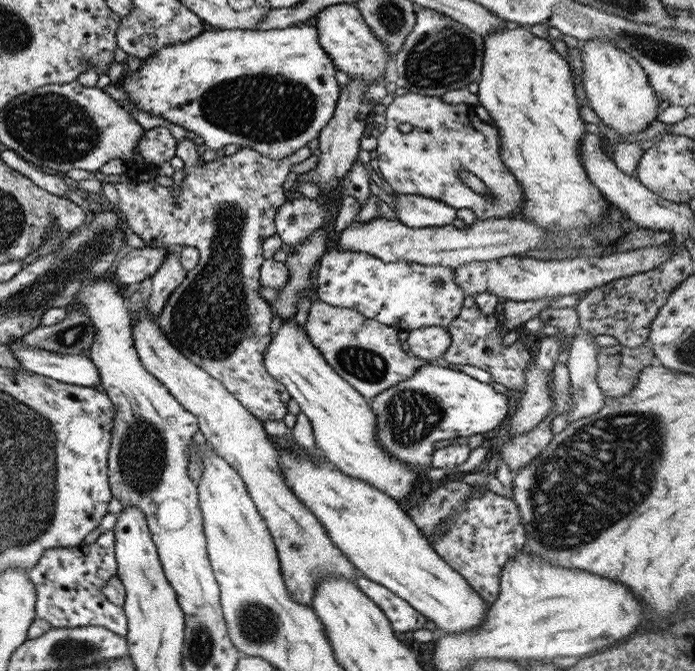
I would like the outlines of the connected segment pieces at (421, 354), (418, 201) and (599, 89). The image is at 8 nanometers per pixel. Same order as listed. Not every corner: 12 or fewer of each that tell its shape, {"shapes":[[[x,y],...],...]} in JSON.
{"shapes":[[[445,327],[408,331],[409,352],[431,361],[451,342]],[[393,193],[393,212],[409,228],[453,225],[455,208]],[[579,43],[581,83],[607,128],[629,136],[657,120],[644,71],[610,43]]]}

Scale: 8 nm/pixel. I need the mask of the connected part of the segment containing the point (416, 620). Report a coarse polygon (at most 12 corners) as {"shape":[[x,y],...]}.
{"shape":[[361,575],[355,584],[381,609],[394,631],[424,626],[426,619],[381,584]]}

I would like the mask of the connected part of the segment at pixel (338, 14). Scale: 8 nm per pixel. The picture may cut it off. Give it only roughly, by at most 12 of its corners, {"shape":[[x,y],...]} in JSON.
{"shape":[[353,4],[309,22],[336,70],[379,82],[390,60]]}

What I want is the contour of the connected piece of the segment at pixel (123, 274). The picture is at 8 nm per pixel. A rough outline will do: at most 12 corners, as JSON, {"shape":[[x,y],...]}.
{"shape":[[172,247],[132,249],[115,268],[122,286],[149,278]]}

